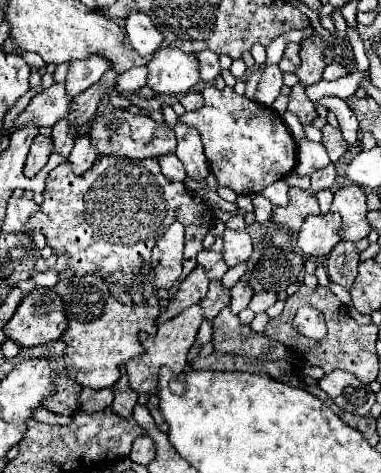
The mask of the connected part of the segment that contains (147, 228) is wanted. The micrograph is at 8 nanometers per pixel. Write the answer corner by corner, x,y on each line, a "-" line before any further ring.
99,156
95,160
95,164
83,176
73,174
71,164
63,162
49,172
43,198
45,198
43,204
25,224
23,232
41,230
43,236
47,238
47,244
53,250
67,250
71,256
69,268
77,276
85,276
91,272
99,274
99,276
115,274
119,284
123,284
125,288
129,288
129,282
135,282
143,264
149,264
153,244
163,236
165,228
169,228
169,224
173,224
173,220
179,220
187,232
185,234
185,260
191,268
195,268
197,252
203,250
201,242
213,224
213,210
205,202
201,202
201,204
195,202
193,196
189,194
189,190
185,192
183,182
165,178
161,174
157,158
129,160
129,158
121,158
121,156
119,158
117,156

